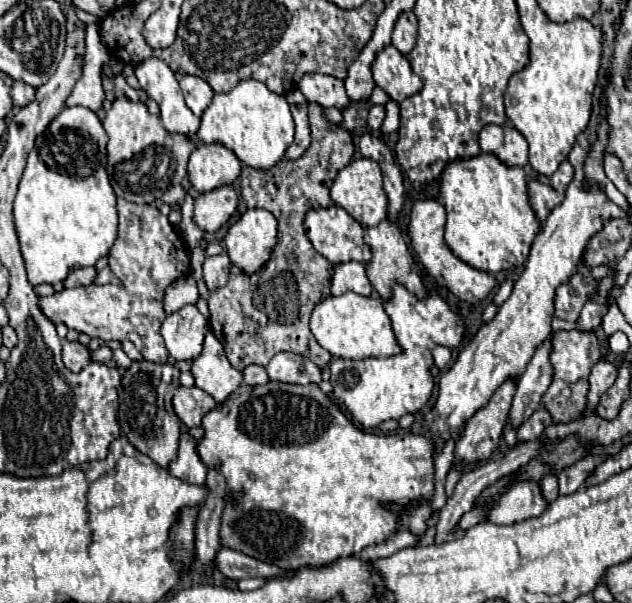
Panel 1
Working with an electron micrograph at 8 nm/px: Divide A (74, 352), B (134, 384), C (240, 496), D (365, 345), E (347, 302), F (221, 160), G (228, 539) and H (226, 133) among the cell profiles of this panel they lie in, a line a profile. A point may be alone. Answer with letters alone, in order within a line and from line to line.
A
B
C G
D E
F
H

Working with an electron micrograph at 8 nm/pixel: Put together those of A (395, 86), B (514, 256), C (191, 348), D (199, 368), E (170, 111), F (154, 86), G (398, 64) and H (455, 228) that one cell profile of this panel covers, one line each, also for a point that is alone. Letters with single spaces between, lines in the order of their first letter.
A G
B H
C
D
E F

